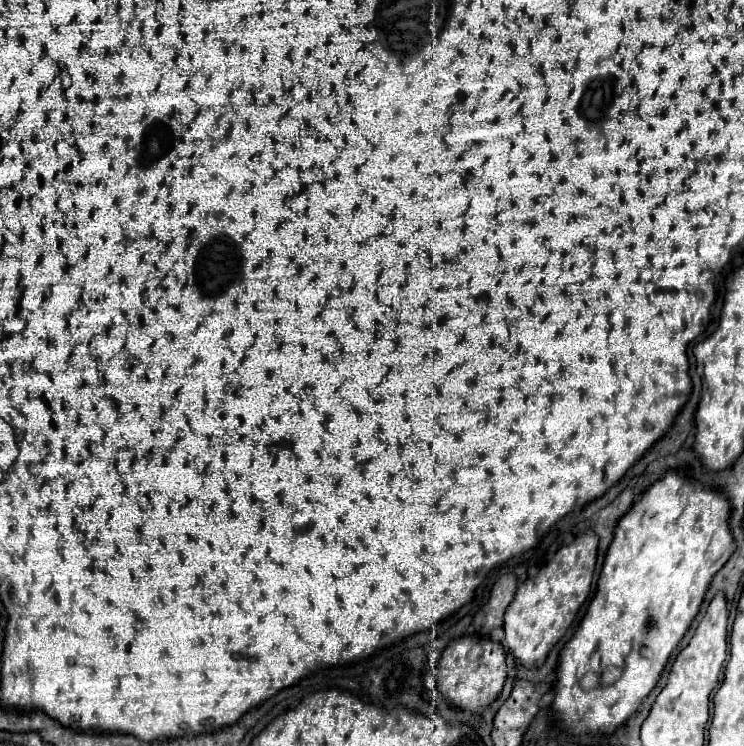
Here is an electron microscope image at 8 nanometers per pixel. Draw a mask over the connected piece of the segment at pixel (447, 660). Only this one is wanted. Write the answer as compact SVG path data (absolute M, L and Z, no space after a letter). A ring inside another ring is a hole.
M476 637L454 639L442 653L436 669L434 687L460 711L480 715L502 691L506 681L506 657L500 643L480 641Z

